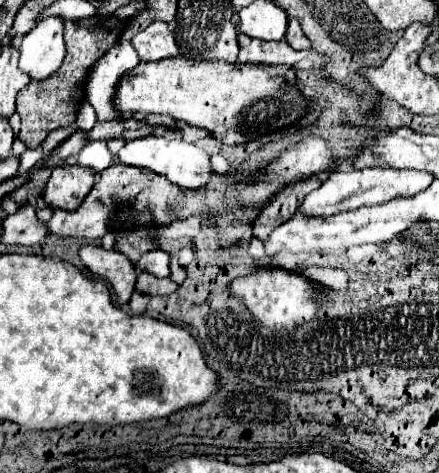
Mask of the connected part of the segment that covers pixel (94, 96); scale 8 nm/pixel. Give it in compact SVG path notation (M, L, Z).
M119 39L119 43L111 47L111 51L107 51L107 55L103 55L103 59L99 59L99 63L93 67L87 79L85 95L95 107L99 121L119 119L121 113L113 107L115 85L137 63L139 63L139 57L131 47L131 43L125 39Z

